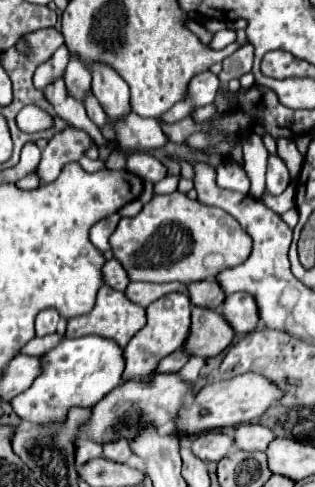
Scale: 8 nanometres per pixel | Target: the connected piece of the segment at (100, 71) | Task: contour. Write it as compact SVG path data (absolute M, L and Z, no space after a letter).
M104 63L92 65L90 73L92 73L92 91L100 101L100 105L104 107L108 119L116 121L128 115L132 109L130 109L130 91L124 79L120 79L120 75Z

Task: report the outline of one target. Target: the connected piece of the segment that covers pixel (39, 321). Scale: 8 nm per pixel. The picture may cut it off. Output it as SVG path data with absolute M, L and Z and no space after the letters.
M56 309L40 311L38 317L36 317L36 335L44 337L44 335L50 335L50 333L56 333L58 319L60 319L60 315L58 315Z

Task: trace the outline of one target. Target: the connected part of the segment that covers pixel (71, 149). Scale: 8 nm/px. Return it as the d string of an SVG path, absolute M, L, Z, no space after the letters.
M68 127L62 133L56 133L48 141L46 149L42 151L42 159L36 167L36 175L38 175L40 183L46 185L46 183L56 181L62 167L70 161L78 161L90 143L92 143L90 135L86 135L84 131L78 131L74 127Z

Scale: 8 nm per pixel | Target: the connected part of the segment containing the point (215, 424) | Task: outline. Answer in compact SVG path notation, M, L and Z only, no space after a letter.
M244 373L236 375L226 381L218 381L212 385L206 385L196 399L190 403L190 407L184 407L176 419L176 427L180 433L194 435L202 433L208 429L218 429L218 427L234 427L240 423L248 423L258 419L268 407L276 405L284 397L284 391L272 383L272 379L256 373Z

